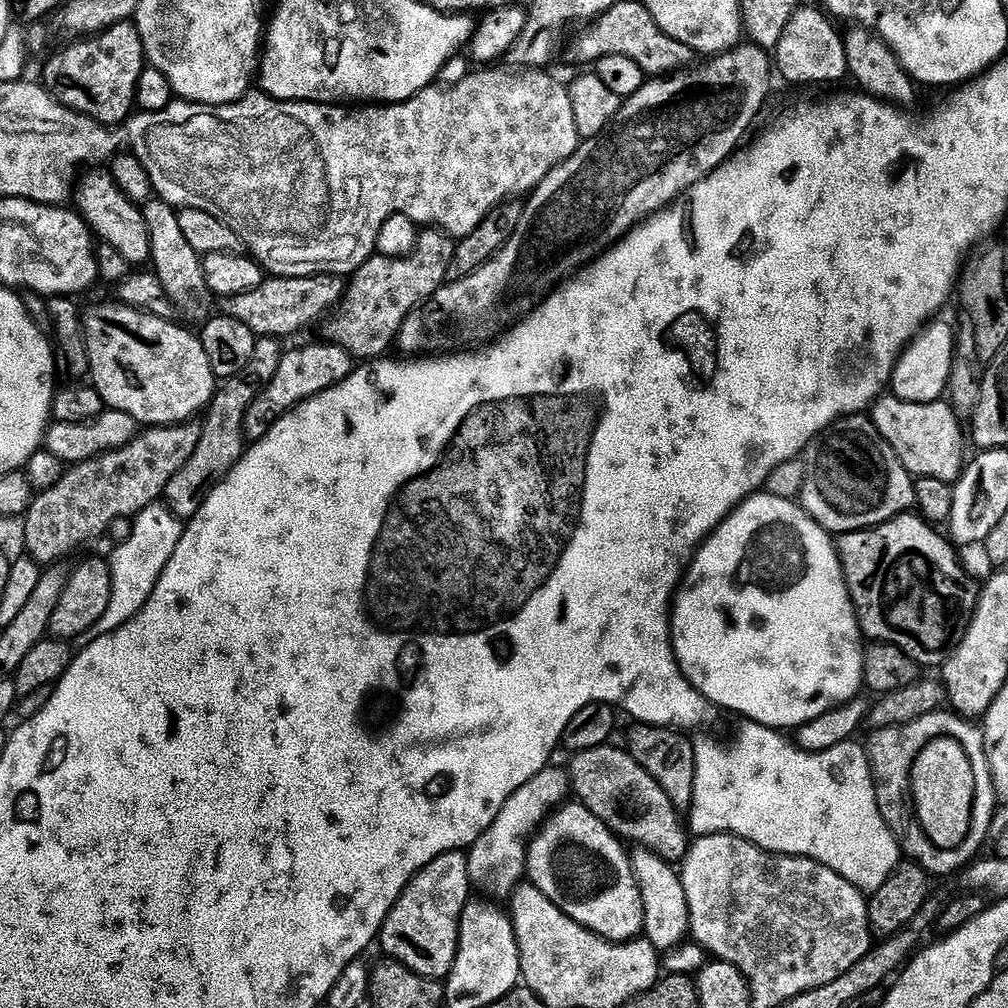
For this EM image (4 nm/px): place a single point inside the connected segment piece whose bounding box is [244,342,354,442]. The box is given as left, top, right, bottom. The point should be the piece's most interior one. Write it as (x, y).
(304, 373)

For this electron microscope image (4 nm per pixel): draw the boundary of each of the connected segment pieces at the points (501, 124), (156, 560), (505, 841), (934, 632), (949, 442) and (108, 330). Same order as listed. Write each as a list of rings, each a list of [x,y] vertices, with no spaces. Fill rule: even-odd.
[[[476,70],[473,76],[468,76],[465,80],[460,80],[452,89],[448,88],[436,88],[437,86],[429,86],[420,91],[416,96],[412,96],[408,100],[402,100],[399,102],[389,103],[387,106],[333,106],[330,104],[305,104],[303,100],[274,100],[267,94],[249,94],[242,100],[237,100],[235,104],[193,104],[191,102],[173,102],[164,108],[161,112],[153,112],[147,117],[148,120],[148,136],[140,136],[136,140],[137,148],[134,149],[134,155],[137,160],[140,161],[140,165],[146,169],[150,174],[150,178],[156,179],[156,182],[152,187],[154,188],[160,184],[160,193],[158,194],[159,199],[163,203],[172,205],[173,208],[180,210],[180,188],[176,188],[176,184],[164,184],[164,180],[176,180],[178,184],[182,184],[188,192],[192,194],[198,194],[198,196],[204,196],[204,199],[208,201],[216,202],[220,208],[224,208],[226,212],[238,216],[238,218],[244,218],[246,222],[250,224],[238,224],[238,226],[244,226],[240,228],[240,240],[243,242],[245,249],[259,263],[262,265],[265,273],[271,274],[272,276],[318,276],[321,274],[352,274],[355,273],[357,268],[361,268],[367,260],[371,260],[374,253],[376,252],[376,243],[378,242],[378,230],[382,228],[386,222],[386,218],[390,218],[394,214],[406,214],[415,222],[418,226],[435,226],[442,232],[453,238],[463,238],[471,235],[472,232],[478,230],[480,224],[483,223],[484,219],[491,215],[493,211],[499,209],[505,202],[511,201],[511,196],[523,197],[525,194],[531,193],[532,189],[539,186],[542,182],[542,178],[546,178],[546,174],[556,172],[559,169],[559,164],[568,162],[574,153],[576,148],[580,145],[580,135],[578,134],[578,126],[574,122],[574,106],[570,106],[570,98],[568,97],[568,88],[565,85],[560,85],[558,81],[551,80],[550,77],[544,76],[543,71],[540,70],[528,70],[523,74],[512,74],[516,76],[495,76],[494,73],[488,72],[492,70]],[[262,218],[284,218],[284,240],[276,240],[276,236],[256,236],[256,232],[248,232],[248,228],[254,228],[258,230],[260,224],[262,224]]]
[[[157,502],[146,506],[131,521],[132,533],[116,548],[116,553],[110,556],[112,565],[112,593],[110,606],[106,606],[106,614],[98,618],[98,622],[86,634],[77,636],[74,644],[77,649],[90,646],[90,642],[98,642],[106,634],[118,630],[126,622],[130,622],[146,606],[154,586],[160,580],[162,570],[166,570],[166,562],[174,554],[184,533],[185,525],[179,516],[168,507],[167,503]]]
[[[555,766],[543,768],[541,772],[534,774],[534,778],[530,778],[530,782],[510,794],[498,818],[494,818],[491,826],[467,849],[468,873],[472,879],[472,887],[477,893],[488,898],[511,897],[526,876],[526,841],[543,823],[549,809],[561,805],[569,796],[570,781],[567,771],[563,767]]]
[[[901,514],[879,524],[877,528],[845,532],[837,535],[834,540],[844,571],[844,581],[852,605],[856,607],[861,633],[869,641],[898,646],[898,650],[902,650],[915,664],[921,666],[943,665],[954,642],[959,641],[968,629],[978,599],[978,584],[968,580],[967,574],[960,569],[957,549],[945,537],[944,541],[936,535],[936,532],[937,529],[921,520],[919,515]]]
[[[881,394],[870,409],[870,419],[878,434],[890,442],[896,459],[902,462],[913,477],[938,478],[955,482],[962,471],[962,436],[956,422],[957,415],[946,402],[935,404],[911,404],[891,394]]]
[[[113,303],[113,308],[96,308],[87,313],[84,331],[88,342],[88,371],[91,383],[111,411],[125,412],[140,426],[171,426],[184,424],[191,416],[199,417],[215,396],[218,378],[210,370],[210,358],[195,335],[179,323],[171,324],[151,311],[126,308]]]

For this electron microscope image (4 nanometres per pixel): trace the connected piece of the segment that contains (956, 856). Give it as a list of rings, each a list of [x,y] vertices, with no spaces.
[[[941,710],[922,714],[914,722],[906,722],[902,726],[878,728],[871,733],[873,736],[866,743],[868,764],[872,767],[872,778],[876,782],[876,801],[878,810],[892,831],[892,837],[900,845],[901,853],[909,861],[922,865],[933,877],[946,876],[950,872],[971,863],[976,857],[976,851],[983,844],[984,839],[989,839],[992,823],[988,821],[988,812],[984,816],[972,816],[976,821],[976,828],[969,826],[969,833],[956,849],[939,849],[923,832],[923,827],[917,820],[914,811],[911,790],[911,768],[919,752],[934,739],[952,737],[964,748],[966,754],[970,752],[988,752],[984,745],[984,730],[979,723],[965,718],[952,710]]]

